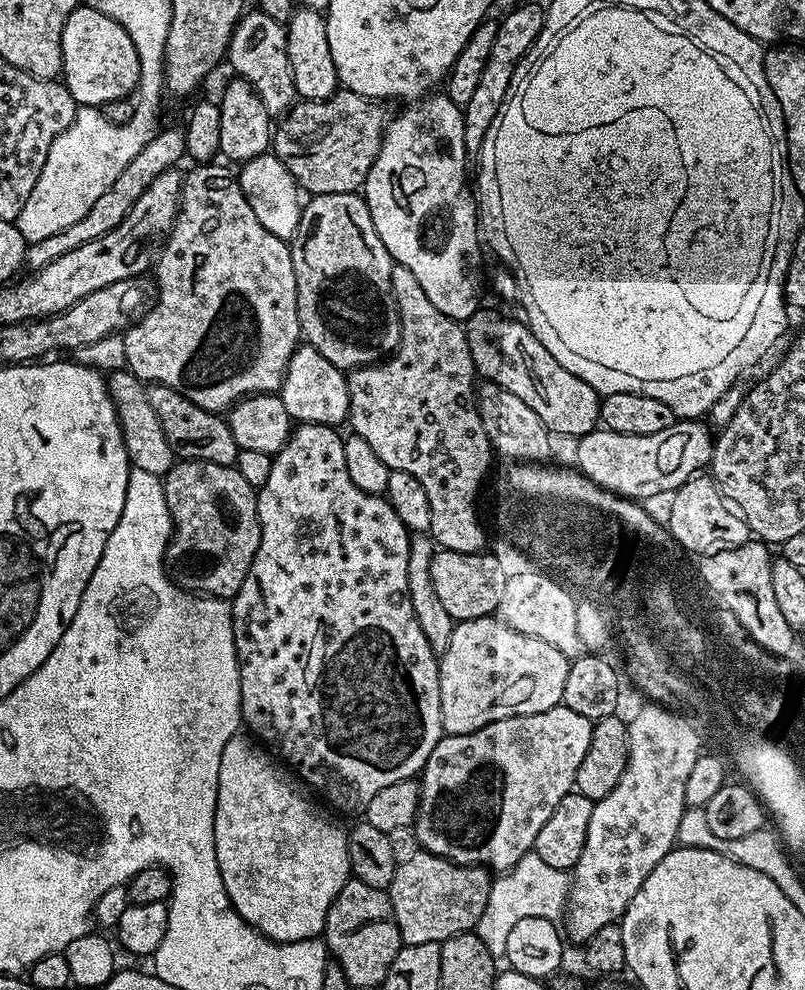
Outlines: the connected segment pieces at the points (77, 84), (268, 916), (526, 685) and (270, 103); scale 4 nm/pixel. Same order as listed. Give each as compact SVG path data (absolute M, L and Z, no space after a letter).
M91 6L78 7L72 11L70 18L66 18L66 26L62 30L62 62L62 83L80 106L102 106L106 102L131 97L137 91L142 75L140 55L134 42L130 42L130 34L126 34L126 30L114 18L106 18L106 14Z
M237 734L226 742L218 774L214 818L218 869L221 870L226 894L238 915L250 927L278 943L302 942L319 937L324 931L326 914L352 871L345 829L327 820L323 810L314 801L307 800L304 792L305 785L255 739Z
M490 615L459 621L438 663L442 726L447 735L461 736L495 720L557 707L564 699L570 660L547 642L518 634Z
M259 10L245 11L236 23L236 29L228 43L226 64L233 68L235 75L247 82L262 98L268 115L273 118L283 117L284 113L297 103L298 97L294 86L294 74L290 70L288 53L288 30Z

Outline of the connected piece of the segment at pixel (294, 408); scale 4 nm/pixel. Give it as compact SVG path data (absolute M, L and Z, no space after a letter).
M307 342L301 343L297 347L296 353L290 358L288 369L284 375L284 383L280 385L278 395L282 406L286 406L286 414L300 424L340 426L340 423L343 425L348 419L350 394L348 393L347 375L330 362L326 362L326 358L322 358L322 354L318 354L318 350L314 350Z

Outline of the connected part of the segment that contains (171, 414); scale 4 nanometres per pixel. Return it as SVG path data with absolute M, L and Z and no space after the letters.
M148 384L147 390L150 407L154 409L154 414L158 414L158 422L162 422L162 434L166 434L166 442L170 442L172 451L180 460L209 460L215 464L235 465L238 449L234 442L234 434L223 415L202 410L202 406L194 406L190 398L178 394L178 390L170 390L170 386Z

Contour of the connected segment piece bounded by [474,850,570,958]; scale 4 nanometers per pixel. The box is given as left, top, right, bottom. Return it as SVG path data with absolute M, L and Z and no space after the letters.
M533 850L518 858L518 862L507 872L499 873L493 879L490 898L486 898L486 910L482 910L482 918L478 918L474 929L478 938L490 950L494 958L503 957L506 950L506 938L511 928L522 918L546 918L556 922L565 915L568 907L568 889L570 876L568 872L554 870L547 862L542 862Z

